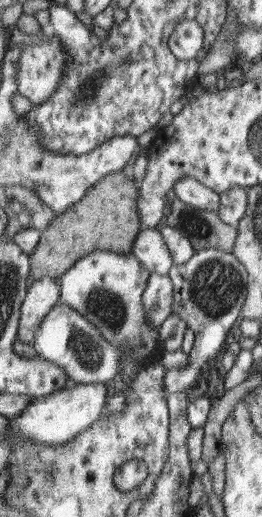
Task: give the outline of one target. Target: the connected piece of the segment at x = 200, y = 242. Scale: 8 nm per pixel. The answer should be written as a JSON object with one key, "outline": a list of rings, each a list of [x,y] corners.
{"outline":[[[177,197],[171,201],[171,213],[165,225],[179,229],[196,251],[223,249],[233,252],[237,225],[227,224],[213,211],[199,211],[187,206]]]}

